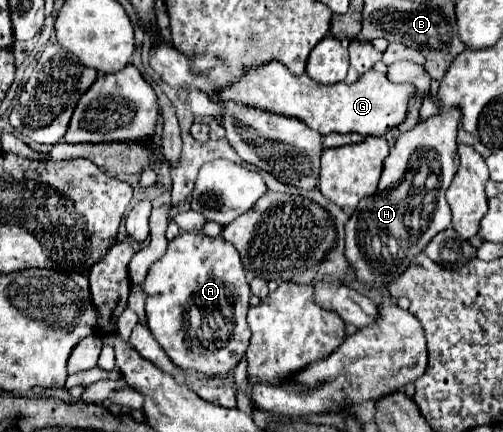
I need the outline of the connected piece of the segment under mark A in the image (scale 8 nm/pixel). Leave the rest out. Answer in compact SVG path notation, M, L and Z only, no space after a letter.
M180 232L168 242L166 254L150 266L142 290L148 296L148 328L176 366L202 372L204 376L228 376L236 368L250 342L250 330L246 324L250 286L236 248L232 248L230 242L224 242L220 236L212 238L206 234Z

